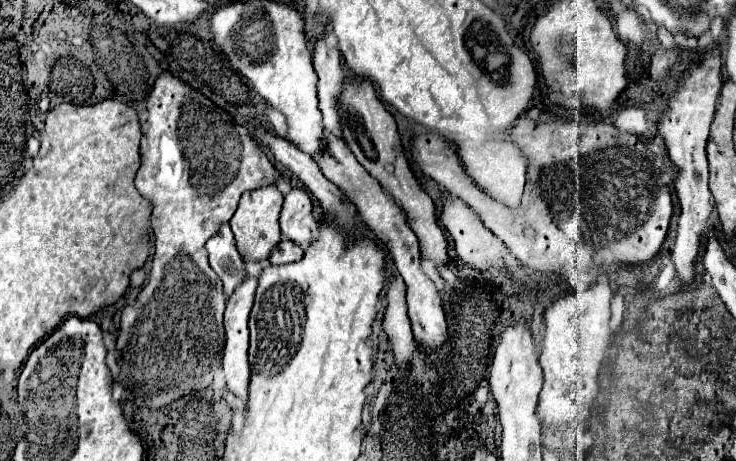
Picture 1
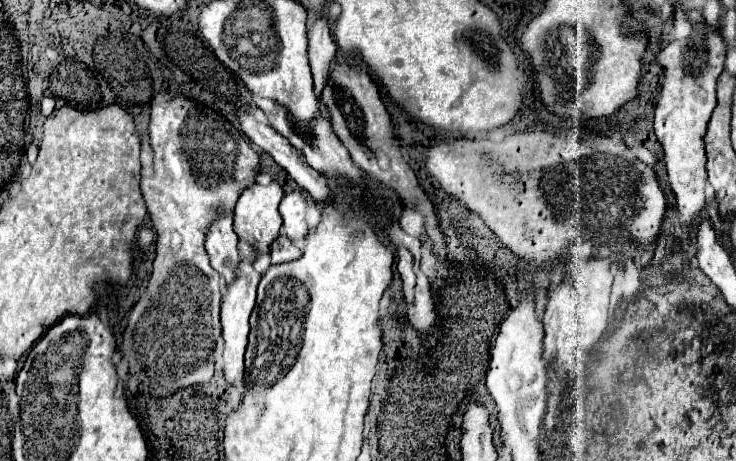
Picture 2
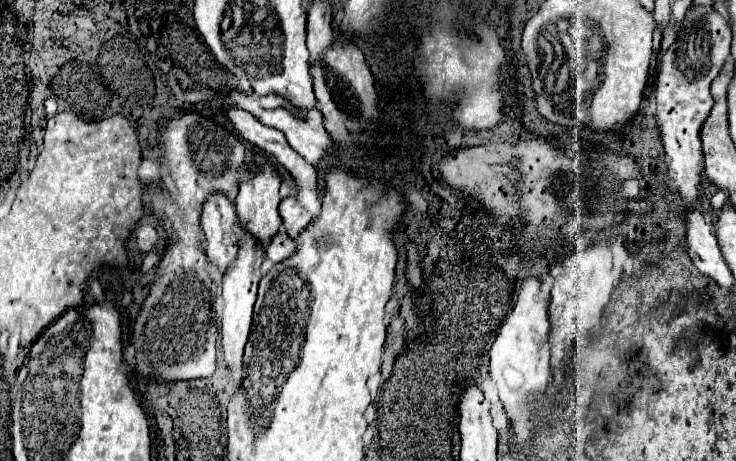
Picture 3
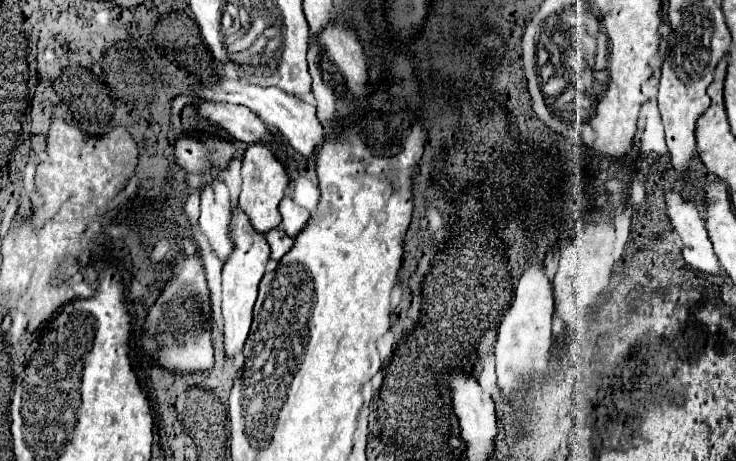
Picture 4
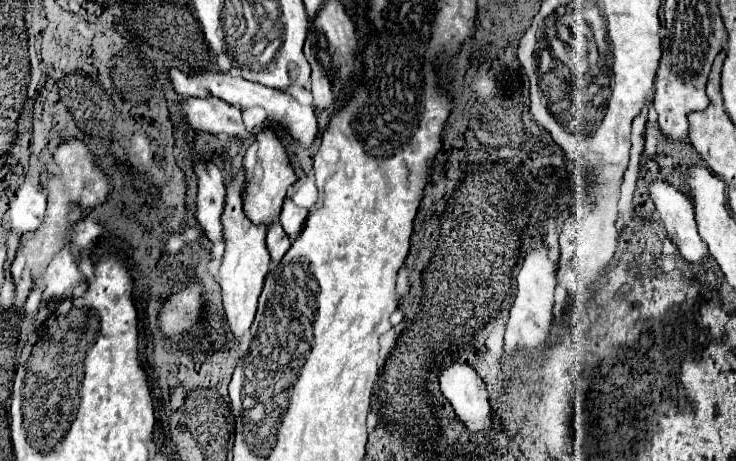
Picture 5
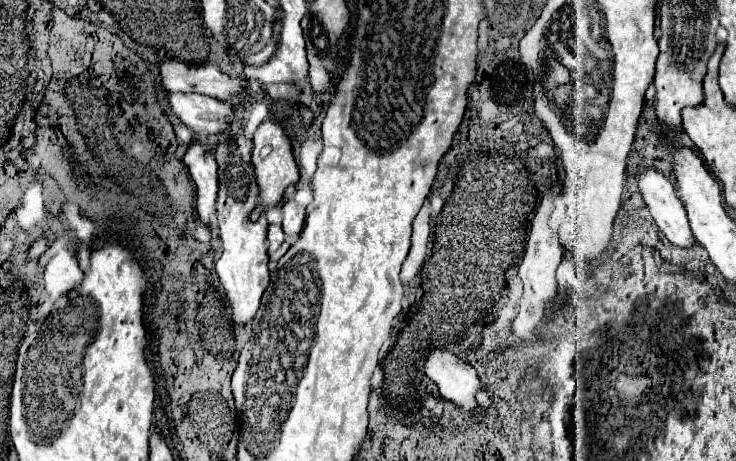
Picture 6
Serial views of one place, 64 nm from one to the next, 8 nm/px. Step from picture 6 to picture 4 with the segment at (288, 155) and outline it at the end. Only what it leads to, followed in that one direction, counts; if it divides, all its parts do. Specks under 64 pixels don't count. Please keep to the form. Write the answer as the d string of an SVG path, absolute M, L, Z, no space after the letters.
M254 144L246 150L244 164L242 164L242 192L240 192L238 206L246 216L250 216L250 224L256 232L266 234L280 226L278 204L284 196L286 184L288 184L288 174L270 148L264 148L264 144L258 146Z

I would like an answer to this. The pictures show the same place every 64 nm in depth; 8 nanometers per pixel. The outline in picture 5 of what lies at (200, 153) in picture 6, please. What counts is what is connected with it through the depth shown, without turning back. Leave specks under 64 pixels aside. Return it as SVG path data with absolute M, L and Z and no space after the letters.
M214 162L194 164L198 176L198 212L196 220L212 244L224 242L222 212L226 200L226 186L220 168Z

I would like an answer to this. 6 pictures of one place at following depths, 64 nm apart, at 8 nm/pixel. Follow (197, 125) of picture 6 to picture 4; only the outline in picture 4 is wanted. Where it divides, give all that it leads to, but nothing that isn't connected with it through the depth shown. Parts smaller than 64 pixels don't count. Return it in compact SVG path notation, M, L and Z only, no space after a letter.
M200 102L198 116L204 116L210 122L222 126L230 136L234 136L240 142L268 144L276 152L288 150L288 144L278 134L268 130L268 126L244 106L232 106L232 104L220 104L220 102Z

